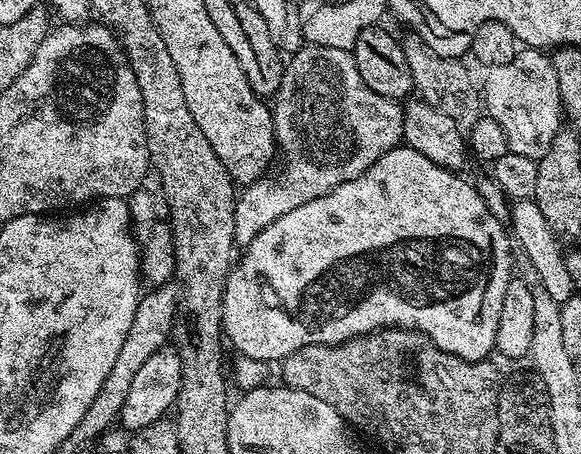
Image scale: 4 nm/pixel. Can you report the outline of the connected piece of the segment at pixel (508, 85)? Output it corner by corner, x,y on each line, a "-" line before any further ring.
525,47
514,60
488,68
485,75
485,85
481,87
483,107
502,126
509,150
523,157
541,159
561,130
564,118
552,58
540,48

